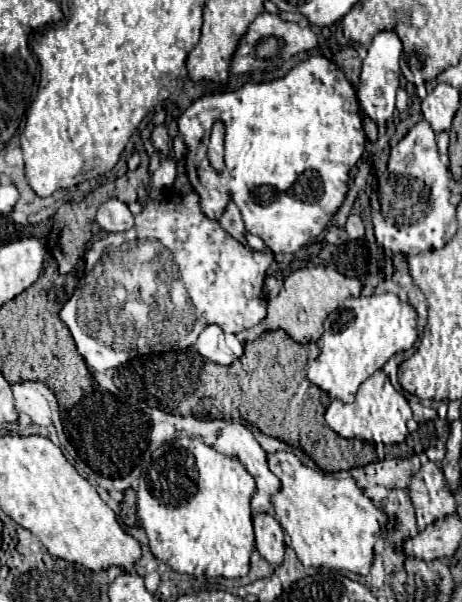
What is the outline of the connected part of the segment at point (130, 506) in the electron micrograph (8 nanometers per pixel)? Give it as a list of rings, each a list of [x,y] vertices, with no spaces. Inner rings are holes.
[[[129,489],[129,491],[125,491],[125,499],[123,499],[123,503],[121,503],[121,513],[119,513],[119,517],[121,517],[121,521],[127,525],[127,527],[133,527],[135,523],[137,523],[137,495],[135,495],[135,491],[133,489]]]

